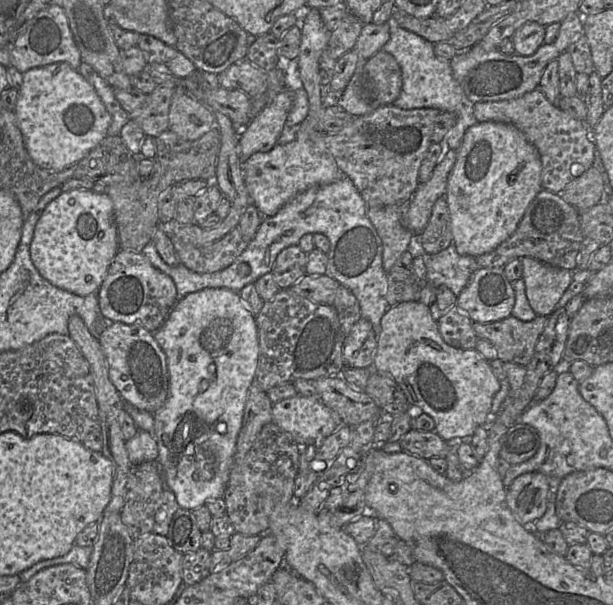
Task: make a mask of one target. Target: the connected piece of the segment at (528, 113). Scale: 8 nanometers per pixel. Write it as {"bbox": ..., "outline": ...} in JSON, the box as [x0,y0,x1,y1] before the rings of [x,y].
{"bbox":[473,88,596,193],"outline":[[[539,88],[511,100],[475,103],[473,111],[478,123],[498,122],[514,125],[537,148],[542,163],[542,189],[560,193],[567,184],[594,164],[596,146],[591,138],[591,130],[585,123],[551,104]]]}

